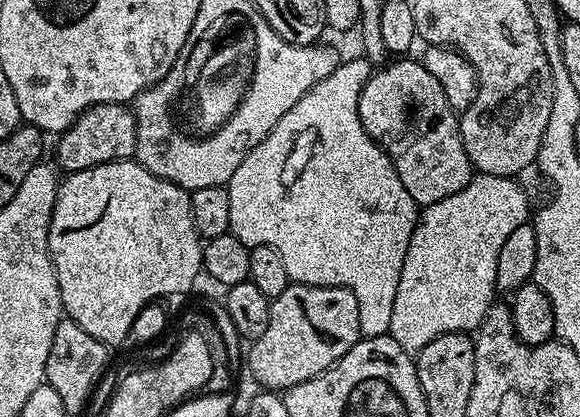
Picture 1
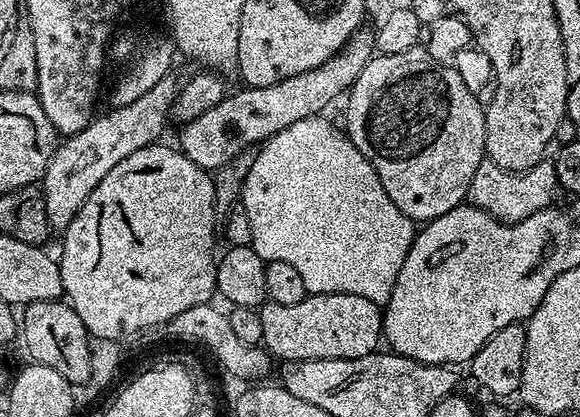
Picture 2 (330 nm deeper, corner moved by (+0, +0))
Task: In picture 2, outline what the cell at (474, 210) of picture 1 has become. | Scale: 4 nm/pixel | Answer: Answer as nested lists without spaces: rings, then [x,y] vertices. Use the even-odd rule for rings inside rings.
[[[485,158],[478,170],[474,170],[467,199],[472,207],[482,209],[495,220],[500,220],[503,224],[513,224],[522,218],[530,218],[530,214],[538,214],[538,210],[553,207],[557,203],[556,192],[560,191],[558,174],[551,159],[539,160],[524,172],[507,172],[505,168],[500,168],[492,160]]]

